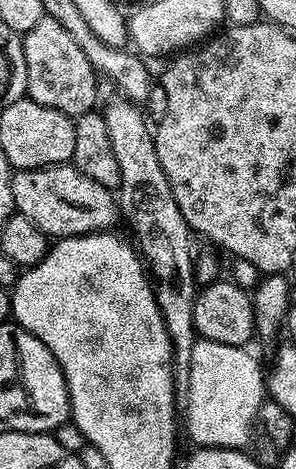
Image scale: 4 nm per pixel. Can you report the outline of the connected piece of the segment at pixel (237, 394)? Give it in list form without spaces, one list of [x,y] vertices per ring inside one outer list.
[[[197,338],[190,353],[190,385],[186,402],[188,412],[183,412],[182,419],[188,422],[188,435],[196,447],[221,447],[239,451],[247,448],[252,439],[252,426],[257,426],[260,409],[266,402],[266,371],[251,355],[248,347],[222,345],[218,341]]]

